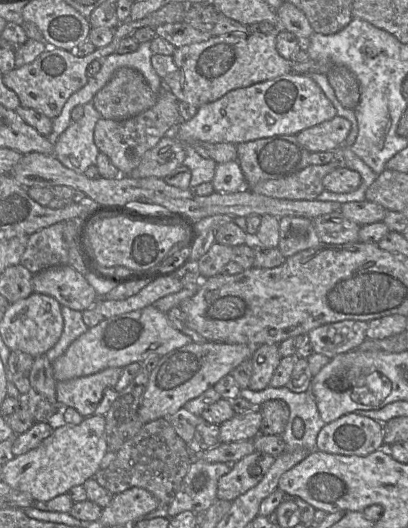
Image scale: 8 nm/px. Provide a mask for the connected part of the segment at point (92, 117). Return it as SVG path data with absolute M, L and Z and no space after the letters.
M92 101L83 105L83 116L71 122L68 128L58 137L54 143L53 155L67 168L76 173L83 174L85 170L95 165L99 149L94 142L94 129L97 121L102 118L94 107Z

